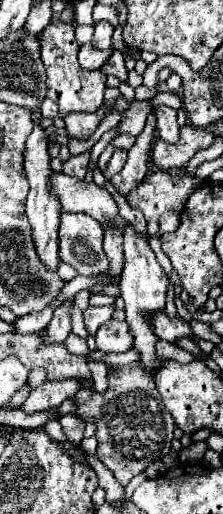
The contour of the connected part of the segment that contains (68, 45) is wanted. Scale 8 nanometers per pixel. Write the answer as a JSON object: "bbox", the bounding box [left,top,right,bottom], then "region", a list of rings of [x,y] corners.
{"bbox":[41,21,105,117],"region":[[[51,21],[41,33],[41,59],[47,67],[47,97],[59,105],[59,115],[65,117],[71,111],[95,113],[103,103],[105,75],[101,71],[85,71],[77,61],[79,45],[75,41],[75,27],[71,23]]]}

